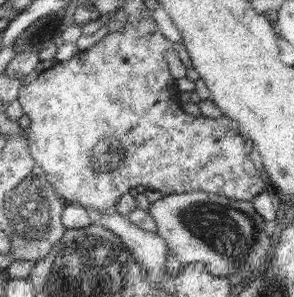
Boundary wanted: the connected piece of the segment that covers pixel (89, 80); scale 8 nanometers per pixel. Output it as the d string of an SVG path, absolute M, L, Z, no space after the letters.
M153 18L130 19L125 23L124 31L113 30L100 41L95 43L89 49L79 50L67 61L53 61L49 67L37 75L34 81L26 86L21 86L16 97L22 105L24 114L30 119L27 135L25 136L29 147L31 147L32 159L38 166L45 171L48 182L54 186L56 194L67 201L67 203L79 204L85 209L93 209L99 212L114 211L120 198L129 193L133 187L146 187L147 190L161 191L164 195L187 193L192 191L204 191L210 194L217 194L229 199L251 202L259 193L271 189L268 180L260 176L255 165L251 162L249 152L245 149L245 139L237 135L234 130L226 125L221 125L219 121L211 118L191 116L183 111L183 104L180 102L179 91L176 85L176 79L171 76L167 60L165 60L165 51L174 49L177 51L183 65L187 69L194 69L190 53L181 42L171 42L167 40Z

